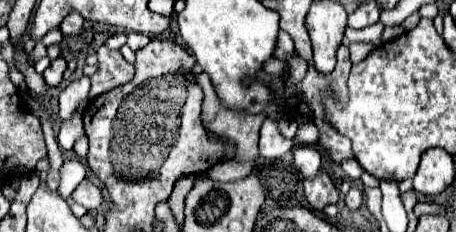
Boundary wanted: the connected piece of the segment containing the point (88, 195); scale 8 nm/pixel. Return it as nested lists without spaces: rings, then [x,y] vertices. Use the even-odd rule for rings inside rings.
[[[84,178],[80,186],[74,190],[74,202],[86,206],[86,210],[94,210],[102,204],[102,192],[88,178]]]

